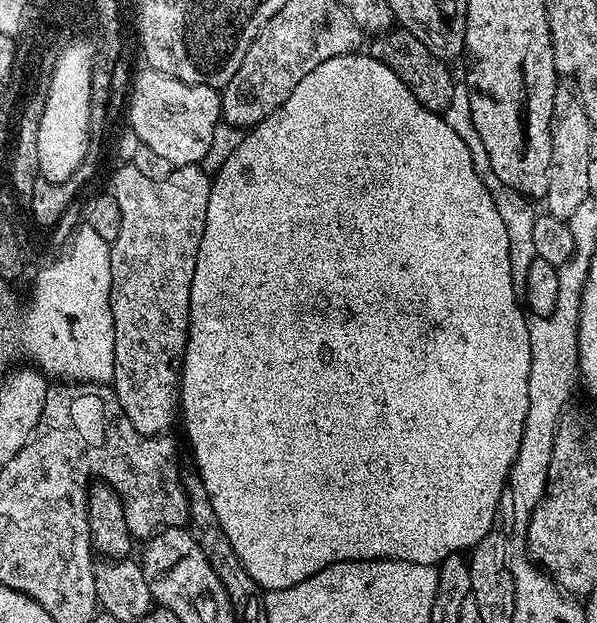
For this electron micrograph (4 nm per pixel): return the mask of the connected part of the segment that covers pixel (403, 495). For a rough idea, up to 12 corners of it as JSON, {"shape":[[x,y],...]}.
{"shape":[[321,62],[214,173],[181,424],[241,566],[493,524],[529,316],[457,130]]}

